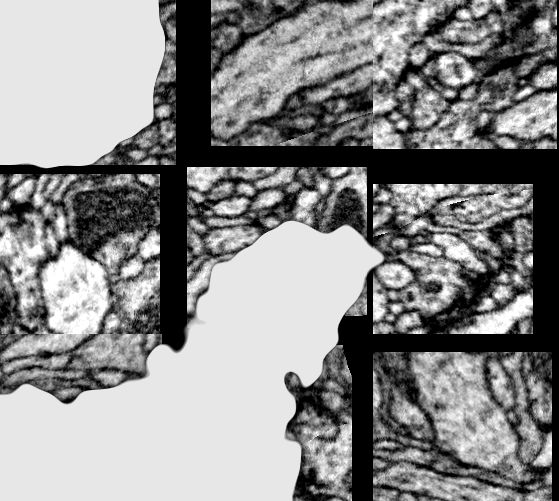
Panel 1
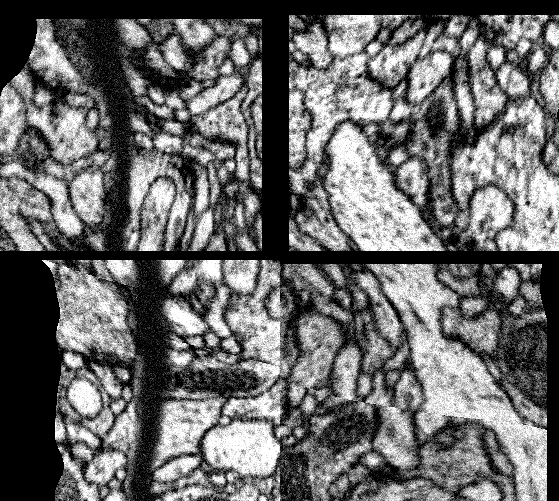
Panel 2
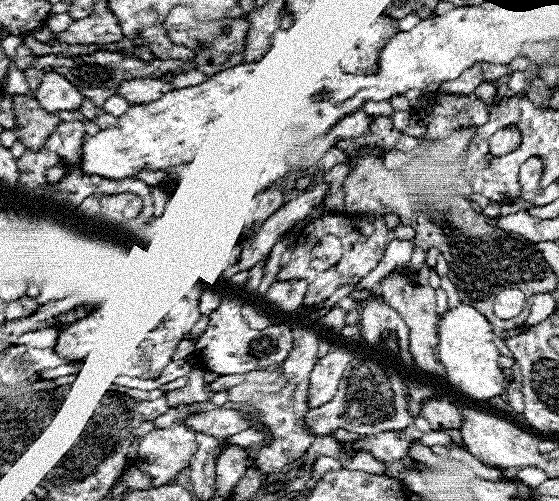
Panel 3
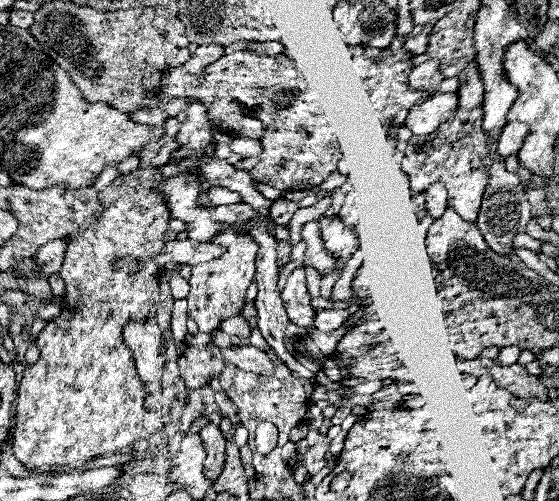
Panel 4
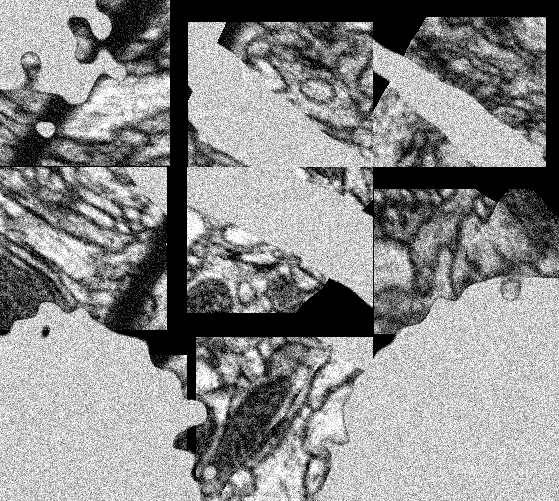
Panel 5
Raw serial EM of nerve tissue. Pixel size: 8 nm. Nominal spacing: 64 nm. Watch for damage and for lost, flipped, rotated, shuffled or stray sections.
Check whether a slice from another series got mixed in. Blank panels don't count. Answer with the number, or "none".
4

